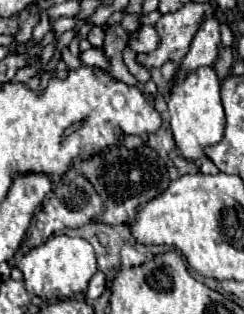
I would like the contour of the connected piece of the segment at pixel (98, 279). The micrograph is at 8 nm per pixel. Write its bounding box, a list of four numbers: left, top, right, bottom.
[86,272,106,298]

